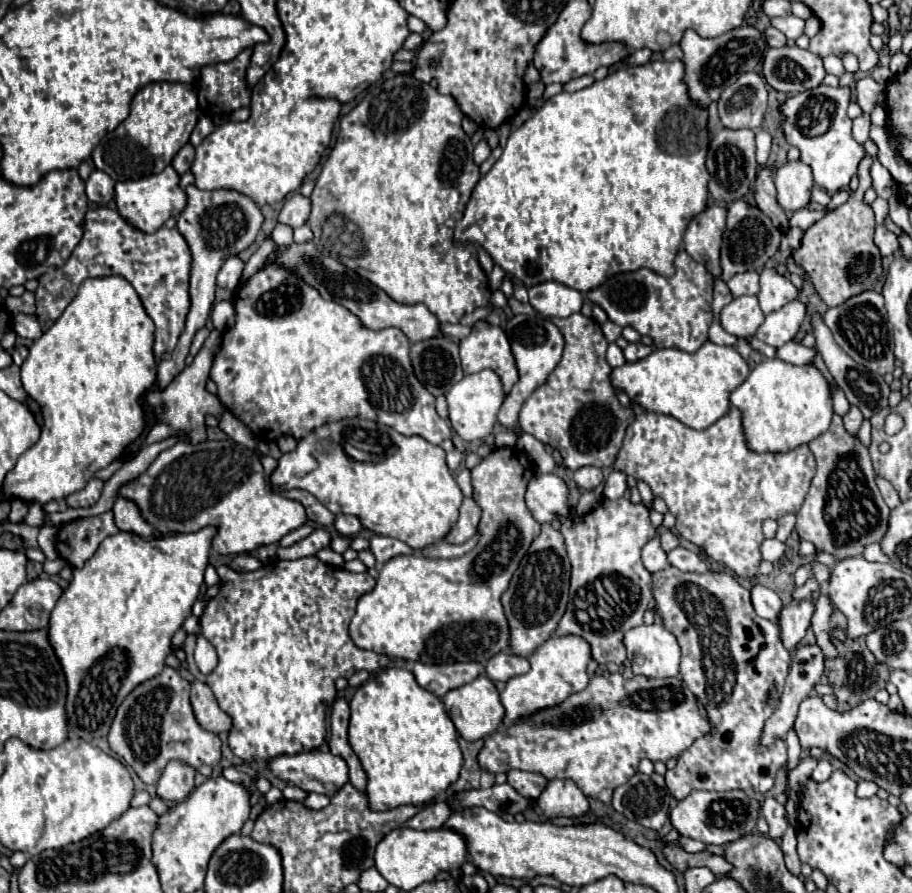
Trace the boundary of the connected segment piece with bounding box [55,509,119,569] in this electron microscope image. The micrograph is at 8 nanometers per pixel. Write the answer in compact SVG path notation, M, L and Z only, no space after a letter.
M109 509L101 515L83 517L83 519L75 519L71 523L61 525L57 529L55 547L63 561L67 561L75 569L81 569L85 561L93 557L101 541L117 533L119 529L115 525L113 511Z

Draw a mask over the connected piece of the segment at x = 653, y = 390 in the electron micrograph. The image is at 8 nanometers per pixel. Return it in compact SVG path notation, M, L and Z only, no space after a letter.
M707 341L695 353L685 353L675 347L653 349L645 359L613 369L611 385L615 393L625 391L629 399L645 411L675 417L683 425L703 431L729 411L729 395L747 375L749 365L735 347L721 347Z

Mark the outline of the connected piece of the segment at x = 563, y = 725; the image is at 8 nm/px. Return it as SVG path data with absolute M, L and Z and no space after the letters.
M621 673L595 675L583 691L573 693L559 707L539 711L537 715L523 719L509 729L499 727L491 737L485 739L485 747L479 753L479 765L491 773L521 769L541 773L547 779L571 779L587 797L611 803L613 791L637 773L643 757L665 763L671 757L679 757L693 745L693 741L709 735L711 729L713 725L699 707L697 697L677 677L649 679L639 675L633 679L623 679Z

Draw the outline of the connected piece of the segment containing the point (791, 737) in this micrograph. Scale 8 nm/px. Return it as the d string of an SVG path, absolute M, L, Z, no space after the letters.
M795 731L787 733L785 737L785 743L787 743L787 749L789 749L789 769L793 769L797 763L799 763L799 753L801 753L801 747L799 747L799 739L795 737Z

